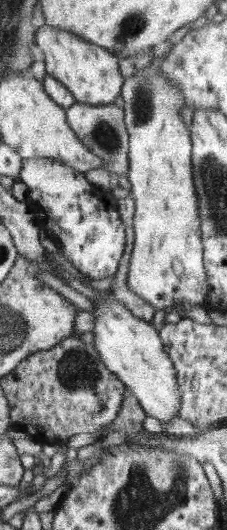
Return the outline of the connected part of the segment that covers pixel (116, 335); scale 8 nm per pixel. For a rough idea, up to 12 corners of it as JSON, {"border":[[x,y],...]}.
{"border":[[111,291],[94,346],[149,417],[179,416],[174,362],[153,323]]}

